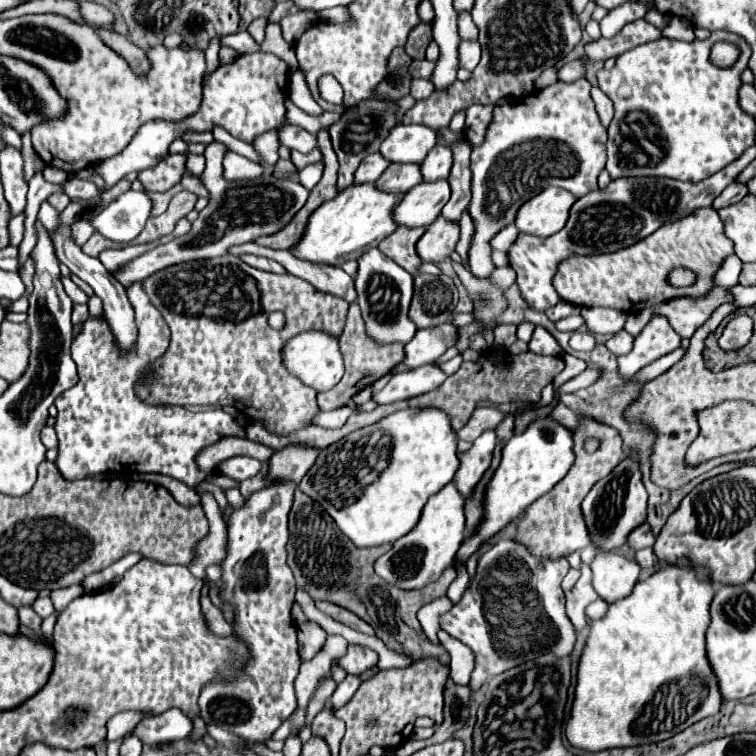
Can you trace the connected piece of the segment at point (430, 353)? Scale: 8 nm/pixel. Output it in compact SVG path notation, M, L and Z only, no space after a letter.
M441 324L435 328L417 330L415 338L405 346L407 352L405 364L411 368L433 364L441 354L447 352L447 348L457 344L455 332L457 328L453 324Z

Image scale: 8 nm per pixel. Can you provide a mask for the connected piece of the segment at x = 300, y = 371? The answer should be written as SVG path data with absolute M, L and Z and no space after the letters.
M303 332L285 344L285 366L315 392L331 390L343 376L343 356L339 352L339 342L323 332Z

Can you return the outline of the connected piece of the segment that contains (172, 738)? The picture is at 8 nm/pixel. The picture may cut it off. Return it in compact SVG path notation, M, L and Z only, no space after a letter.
M171 708L171 710L155 716L155 718L142 720L131 735L136 735L144 745L152 747L175 742L179 738L185 738L191 732L191 728L193 728L189 718L187 718L187 726L185 726L185 718L187 716L181 710Z

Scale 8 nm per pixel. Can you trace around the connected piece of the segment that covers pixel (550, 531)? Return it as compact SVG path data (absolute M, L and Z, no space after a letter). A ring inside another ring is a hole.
M579 418L579 420L581 420L581 428L573 430L575 454L577 454L575 466L569 470L569 474L551 492L547 492L539 500L535 500L525 510L525 516L517 524L515 540L529 546L531 552L535 552L537 556L543 556L543 558L567 556L569 552L581 550L591 542L589 540L589 530L587 530L585 520L583 520L581 502L589 494L593 484L599 482L601 478L605 478L625 456L623 450L621 450L621 444L623 444L621 436L619 436L619 432L615 428L599 424L599 422L591 420L591 418ZM585 438L597 438L599 448L595 452L587 452L585 446L583 446Z

